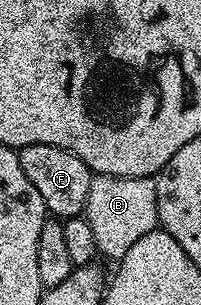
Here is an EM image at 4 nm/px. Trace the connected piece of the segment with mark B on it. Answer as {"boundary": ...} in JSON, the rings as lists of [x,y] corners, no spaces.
{"boundary":[[[109,174],[95,175],[90,184],[90,192],[86,192],[83,218],[90,224],[94,231],[97,251],[113,260],[119,260],[130,252],[130,248],[137,240],[142,240],[146,232],[157,229],[158,226],[158,200],[156,199],[156,179],[127,178],[126,176],[110,176]]]}

